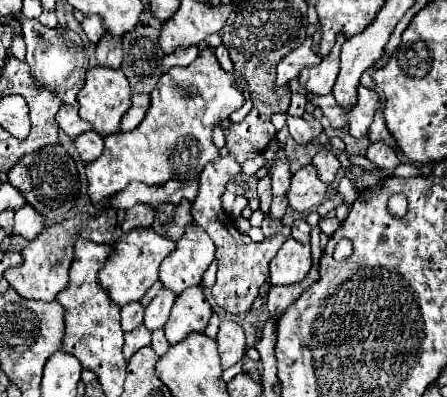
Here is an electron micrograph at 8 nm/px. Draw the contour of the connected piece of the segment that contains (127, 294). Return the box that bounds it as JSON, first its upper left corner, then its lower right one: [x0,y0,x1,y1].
[99,229,175,307]

